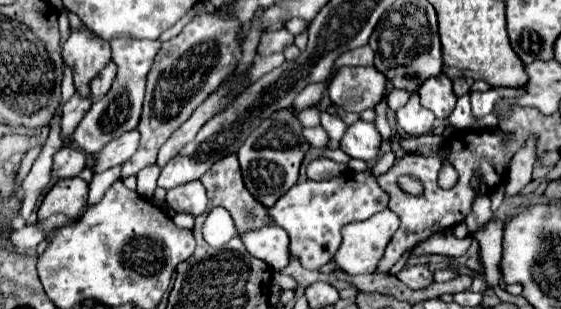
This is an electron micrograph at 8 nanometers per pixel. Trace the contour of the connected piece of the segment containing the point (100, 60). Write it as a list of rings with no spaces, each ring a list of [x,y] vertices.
[[[83,26],[81,30],[73,30],[65,42],[63,60],[73,70],[75,88],[85,88],[85,92],[89,92],[89,80],[111,60],[109,42]]]

